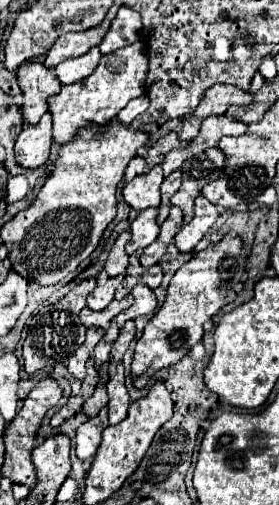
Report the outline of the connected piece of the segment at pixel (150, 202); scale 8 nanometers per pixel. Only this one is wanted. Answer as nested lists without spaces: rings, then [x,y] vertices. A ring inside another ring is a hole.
[[[155,165],[149,173],[137,175],[133,181],[129,181],[123,187],[125,203],[137,211],[143,211],[147,207],[159,207],[159,203],[161,203],[159,185],[161,185],[161,181],[163,181],[161,165]]]

